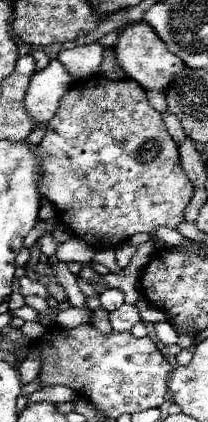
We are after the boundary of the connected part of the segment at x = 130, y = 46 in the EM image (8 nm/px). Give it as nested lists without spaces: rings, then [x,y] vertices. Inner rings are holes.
[[[143,20],[141,22],[127,22],[121,26],[119,38],[113,46],[113,52],[115,52],[117,64],[127,72],[127,76],[137,80],[145,90],[163,92],[167,88],[167,84],[173,80],[173,74],[183,70],[183,66],[185,66],[183,60],[179,60],[179,56],[171,54],[167,50],[167,44]]]

